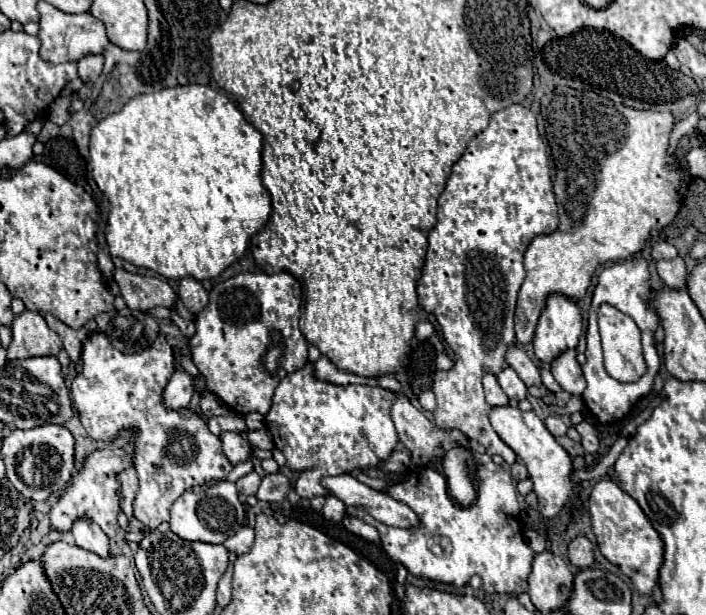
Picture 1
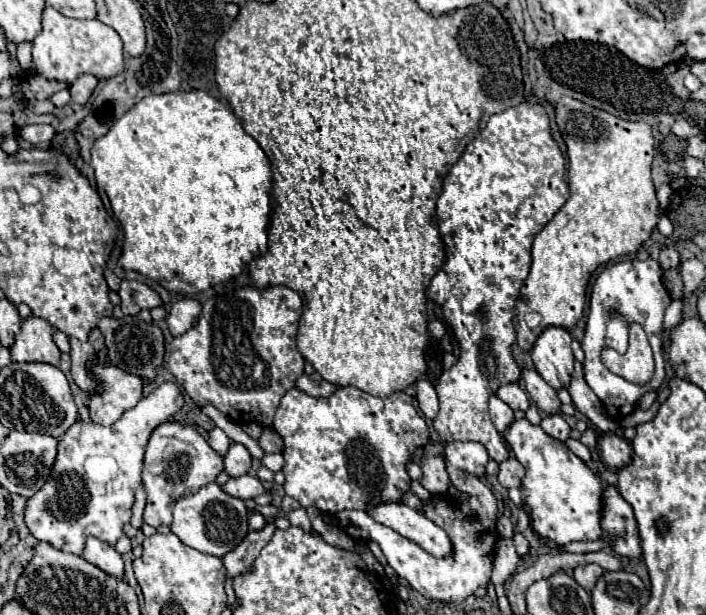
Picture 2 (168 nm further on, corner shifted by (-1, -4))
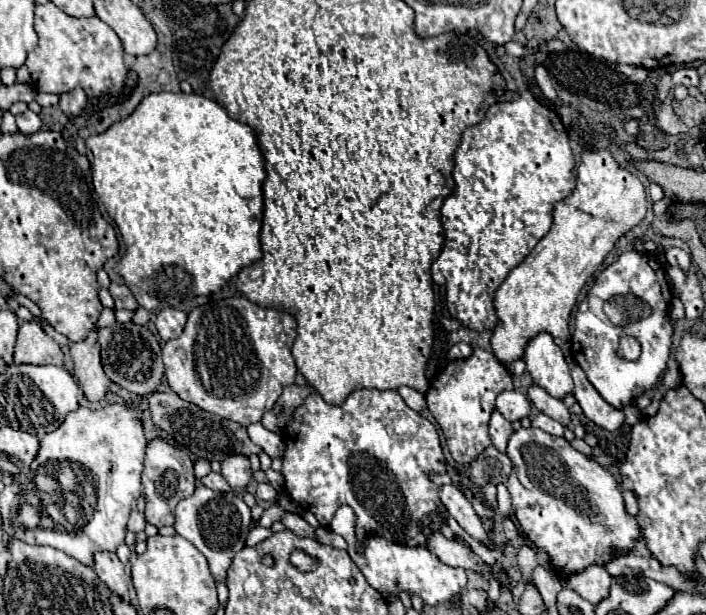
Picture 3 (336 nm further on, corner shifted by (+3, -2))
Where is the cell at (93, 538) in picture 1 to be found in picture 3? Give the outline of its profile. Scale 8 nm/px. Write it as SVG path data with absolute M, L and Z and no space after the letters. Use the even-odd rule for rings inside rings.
M100 551L96 553L96 563L94 563L96 575L108 585L108 589L118 595L118 597L128 597L128 581L124 573L124 565L116 557L116 553Z

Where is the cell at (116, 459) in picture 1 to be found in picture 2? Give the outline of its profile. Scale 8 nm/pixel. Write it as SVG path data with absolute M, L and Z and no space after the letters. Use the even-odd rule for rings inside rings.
M162 383L160 387L156 387L148 397L140 399L136 407L128 409L114 425L110 427L100 427L96 423L82 423L76 421L66 435L60 439L58 445L58 459L56 465L52 469L50 479L46 481L46 485L32 497L28 499L28 507L26 507L26 525L32 531L32 535L38 541L46 541L50 545L54 545L60 551L68 551L68 553L76 553L82 555L84 549L84 541L88 535L94 535L102 541L106 541L108 545L116 545L118 537L122 535L122 527L124 523L130 521L130 507L134 501L134 491L142 485L142 459L144 459L144 449L148 443L150 433L164 423L166 419L172 419L174 413L178 413L184 405L184 393L176 383ZM60 483L70 483L74 487L78 487L76 491L86 491L88 499L84 503L76 503L76 509L70 507L58 507L54 509L54 505L60 501Z

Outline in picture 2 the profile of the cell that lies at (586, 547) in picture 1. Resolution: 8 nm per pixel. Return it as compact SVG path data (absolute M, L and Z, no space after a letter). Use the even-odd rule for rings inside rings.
M594 563L578 565L578 567L574 569L574 579L576 579L586 591L590 591L590 589L594 587L596 579L598 579L602 573L604 573L604 569L602 569L600 565L594 565Z

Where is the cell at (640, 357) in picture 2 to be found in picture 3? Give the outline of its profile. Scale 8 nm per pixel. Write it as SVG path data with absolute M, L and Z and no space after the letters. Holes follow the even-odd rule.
M622 337L622 341L620 341L620 355L626 357L626 359L632 359L632 361L638 359L638 355L640 355L638 341L634 337Z

